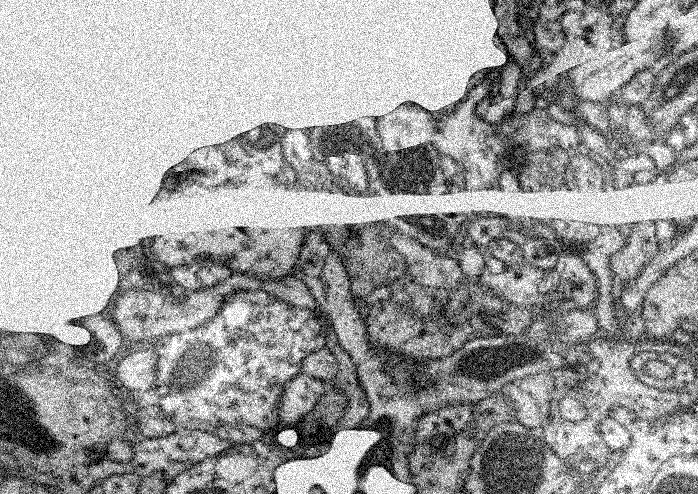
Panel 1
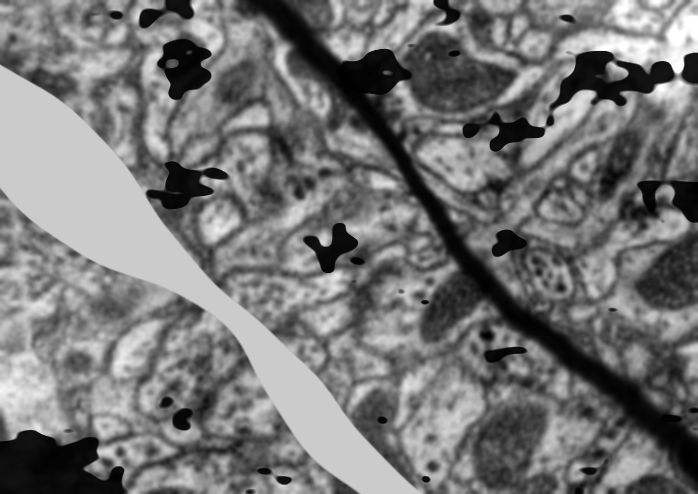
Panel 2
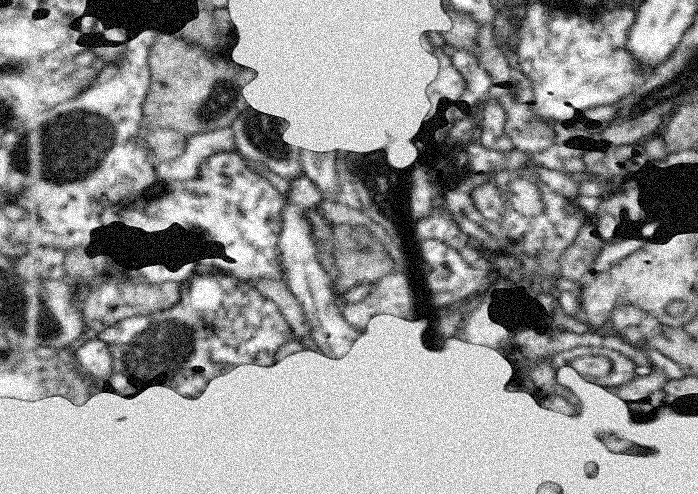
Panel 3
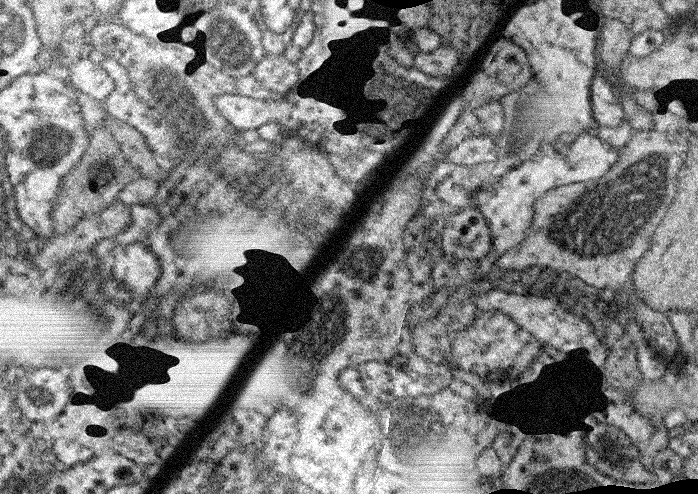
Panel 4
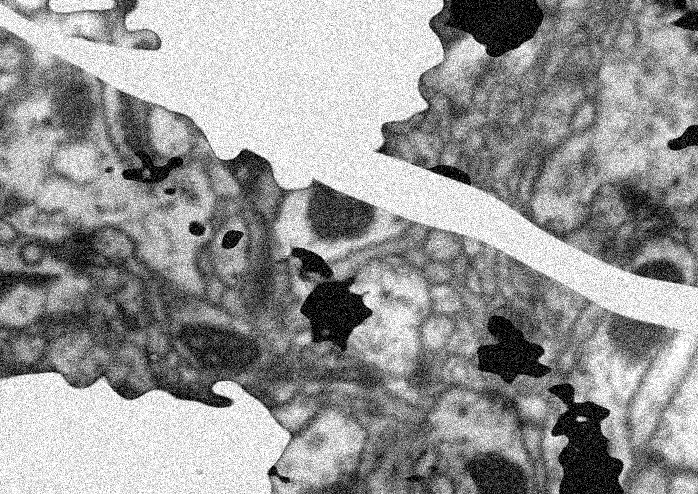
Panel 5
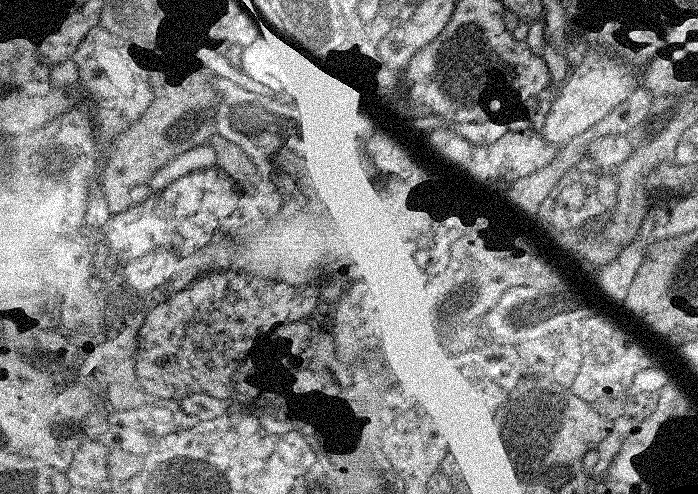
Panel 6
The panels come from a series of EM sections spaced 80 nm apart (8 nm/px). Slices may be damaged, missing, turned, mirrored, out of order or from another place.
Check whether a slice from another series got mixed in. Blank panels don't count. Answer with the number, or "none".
5

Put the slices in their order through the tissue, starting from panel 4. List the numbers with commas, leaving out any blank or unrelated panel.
4, 2, 6, 1, 3

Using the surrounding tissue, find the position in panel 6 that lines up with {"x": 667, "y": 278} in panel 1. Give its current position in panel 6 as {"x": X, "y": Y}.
{"x": 658, "y": 263}

